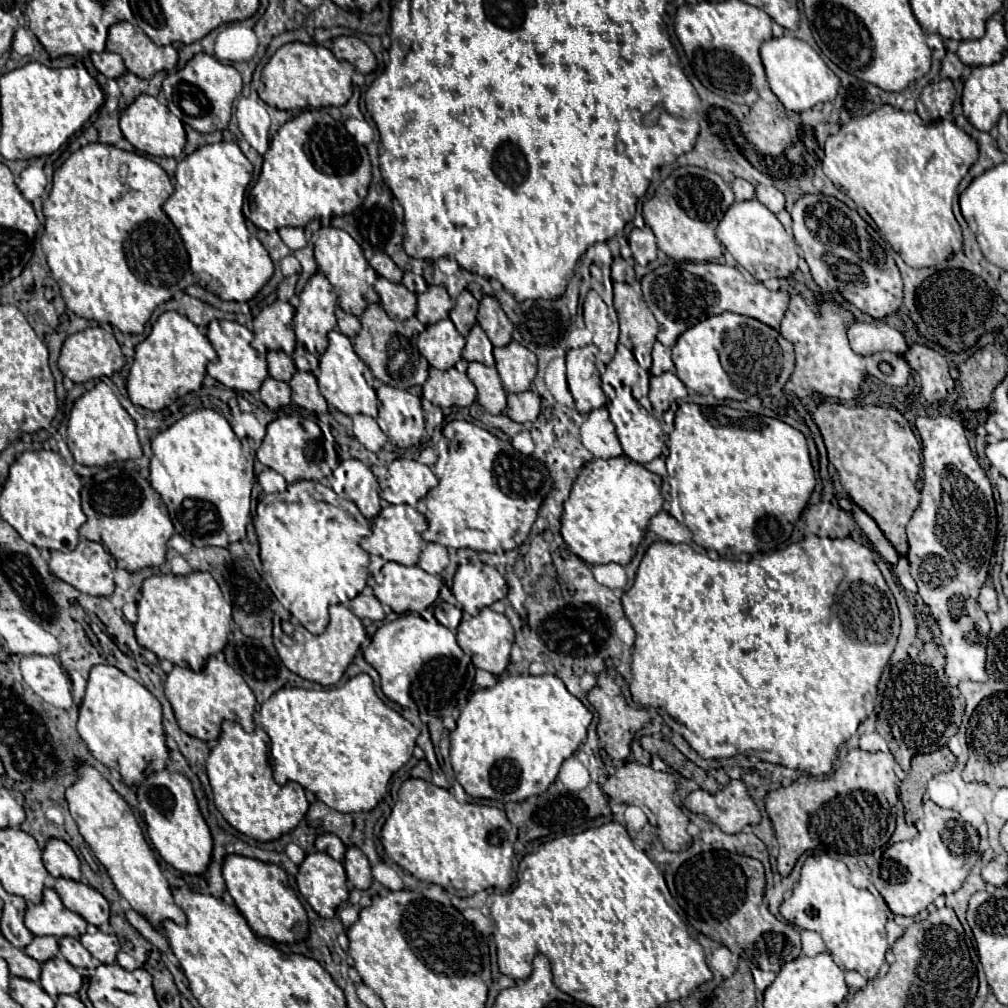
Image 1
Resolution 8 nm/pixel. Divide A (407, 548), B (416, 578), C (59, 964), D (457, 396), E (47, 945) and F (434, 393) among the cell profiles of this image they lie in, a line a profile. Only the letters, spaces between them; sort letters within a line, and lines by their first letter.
A
B
C
D F
E

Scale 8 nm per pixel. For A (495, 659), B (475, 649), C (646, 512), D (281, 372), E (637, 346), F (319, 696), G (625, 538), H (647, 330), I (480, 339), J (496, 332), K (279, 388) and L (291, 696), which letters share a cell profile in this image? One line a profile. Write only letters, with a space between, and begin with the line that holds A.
A B
C G
D
E H
F L
I
J
K

